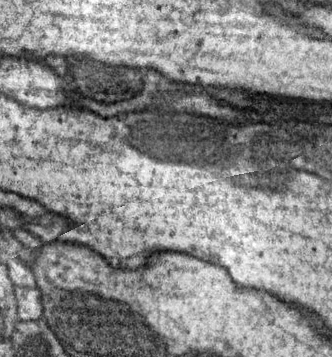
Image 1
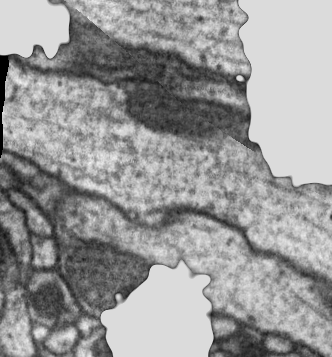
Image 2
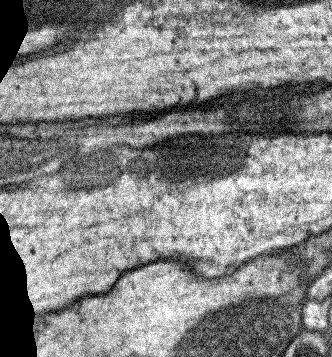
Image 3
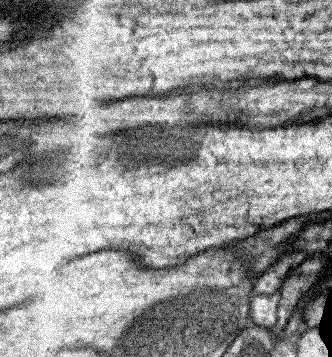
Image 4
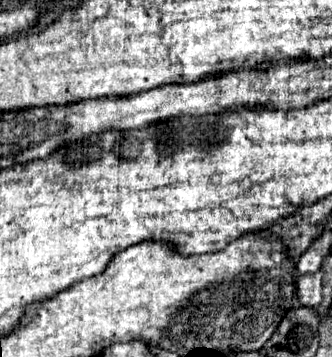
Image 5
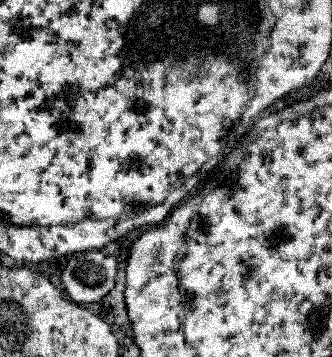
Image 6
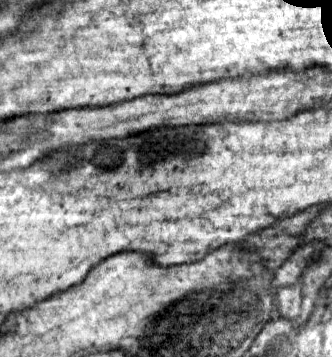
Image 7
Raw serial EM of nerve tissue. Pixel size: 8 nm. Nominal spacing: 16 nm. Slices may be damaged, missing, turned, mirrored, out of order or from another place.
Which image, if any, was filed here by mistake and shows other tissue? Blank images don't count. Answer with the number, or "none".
6

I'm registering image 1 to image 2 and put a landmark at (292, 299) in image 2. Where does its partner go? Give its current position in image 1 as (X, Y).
(280, 334)

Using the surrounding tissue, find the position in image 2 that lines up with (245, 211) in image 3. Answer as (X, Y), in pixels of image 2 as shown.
(124, 157)

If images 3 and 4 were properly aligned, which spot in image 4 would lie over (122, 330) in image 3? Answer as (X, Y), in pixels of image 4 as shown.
(68, 316)

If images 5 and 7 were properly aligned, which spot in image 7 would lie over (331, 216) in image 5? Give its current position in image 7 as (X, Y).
(311, 228)

